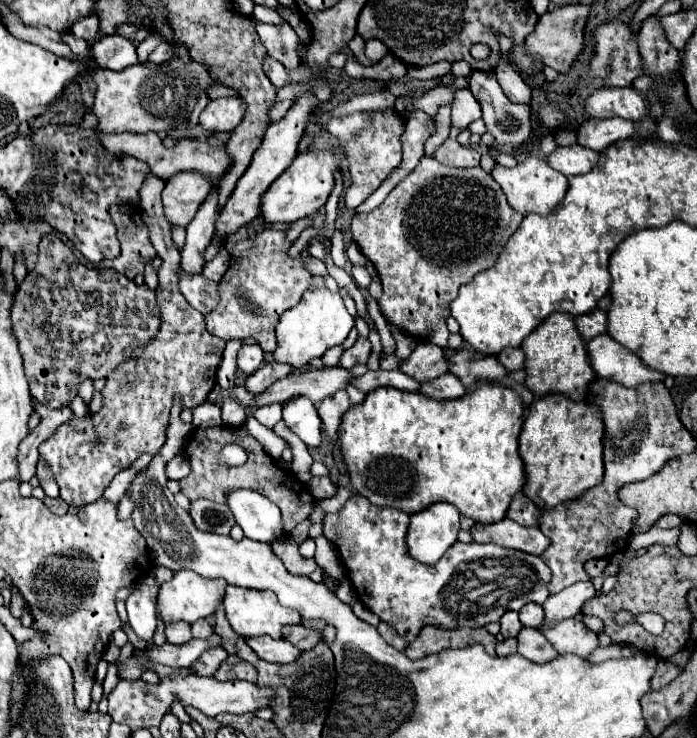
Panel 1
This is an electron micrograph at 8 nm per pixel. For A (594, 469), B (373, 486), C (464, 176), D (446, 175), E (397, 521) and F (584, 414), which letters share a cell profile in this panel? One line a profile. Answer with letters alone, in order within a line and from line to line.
A F
B
C D
E

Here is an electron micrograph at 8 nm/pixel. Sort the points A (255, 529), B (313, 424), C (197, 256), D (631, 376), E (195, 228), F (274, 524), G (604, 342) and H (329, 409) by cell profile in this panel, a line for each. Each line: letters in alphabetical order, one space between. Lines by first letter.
A F
B
C E
D G
H

